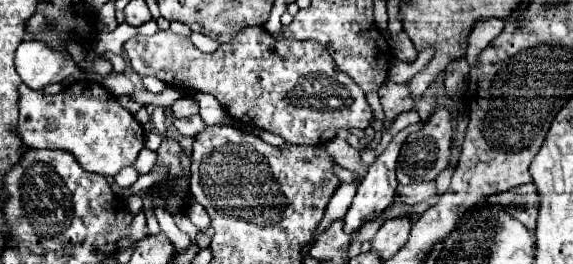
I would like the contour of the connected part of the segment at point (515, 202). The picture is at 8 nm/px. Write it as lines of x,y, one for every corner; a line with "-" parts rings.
533,183
513,187
499,195
491,195
487,197
487,201
495,205
505,205
505,209
533,233
537,223
537,209
539,209
539,195

